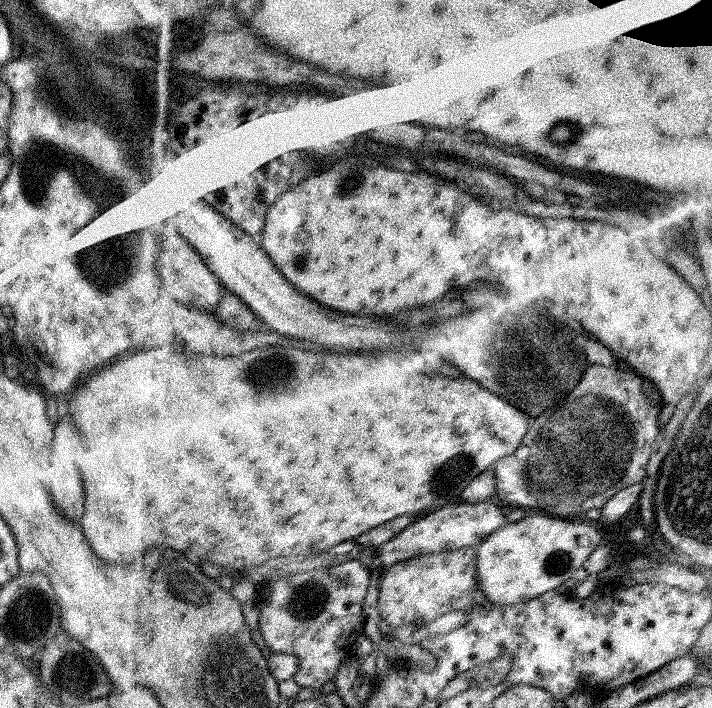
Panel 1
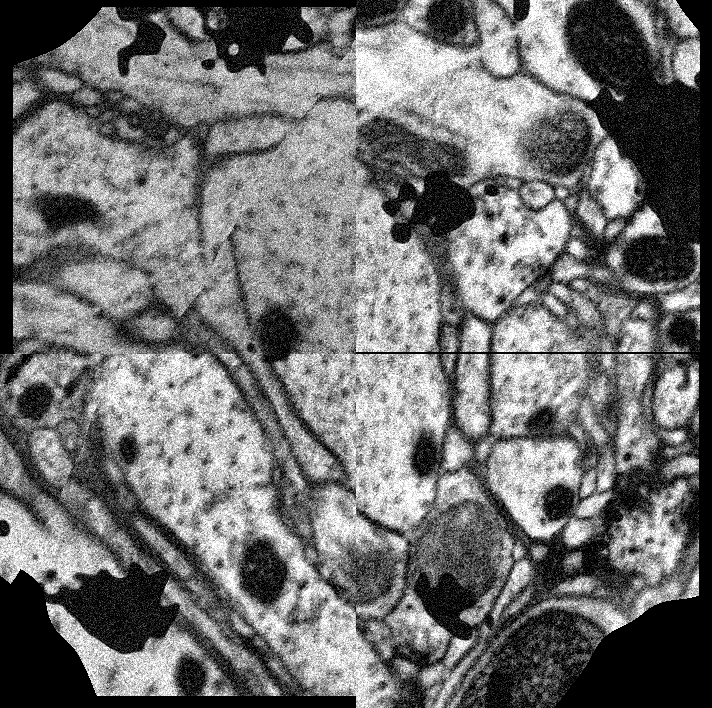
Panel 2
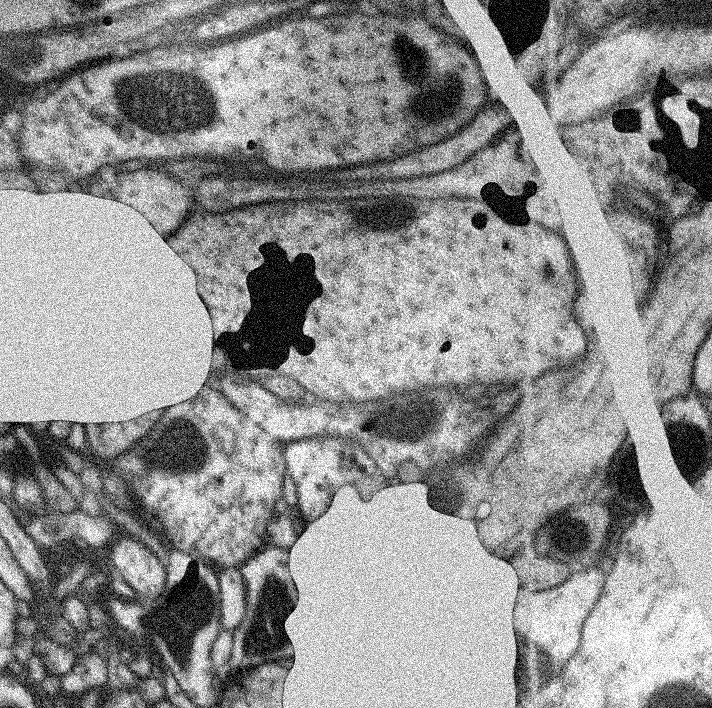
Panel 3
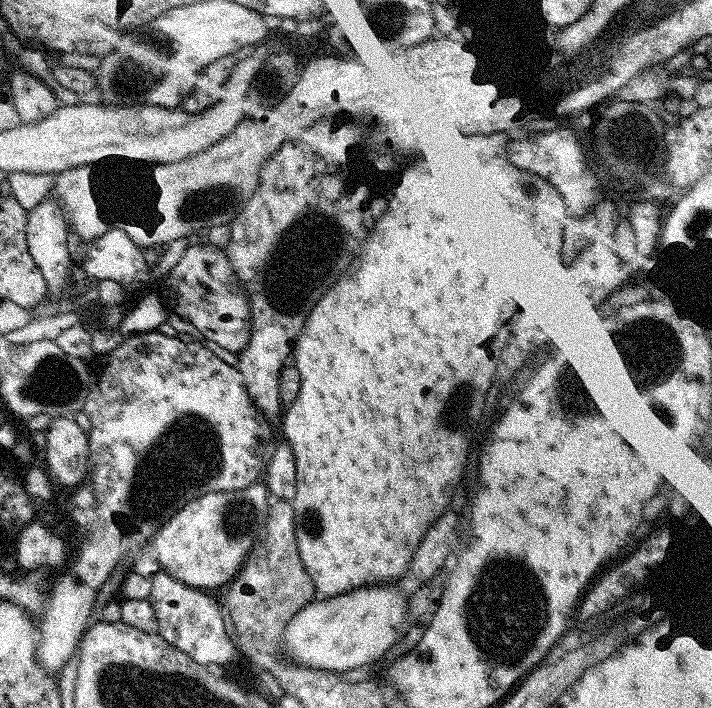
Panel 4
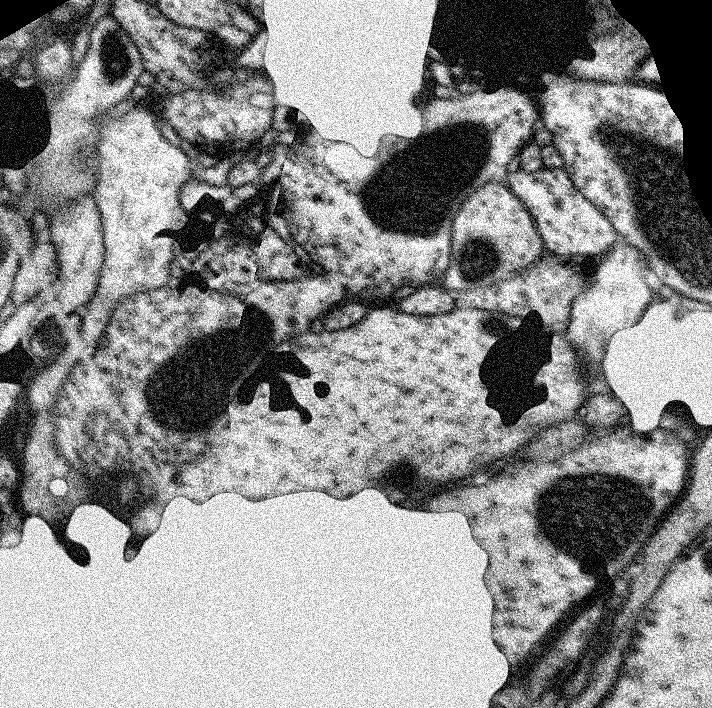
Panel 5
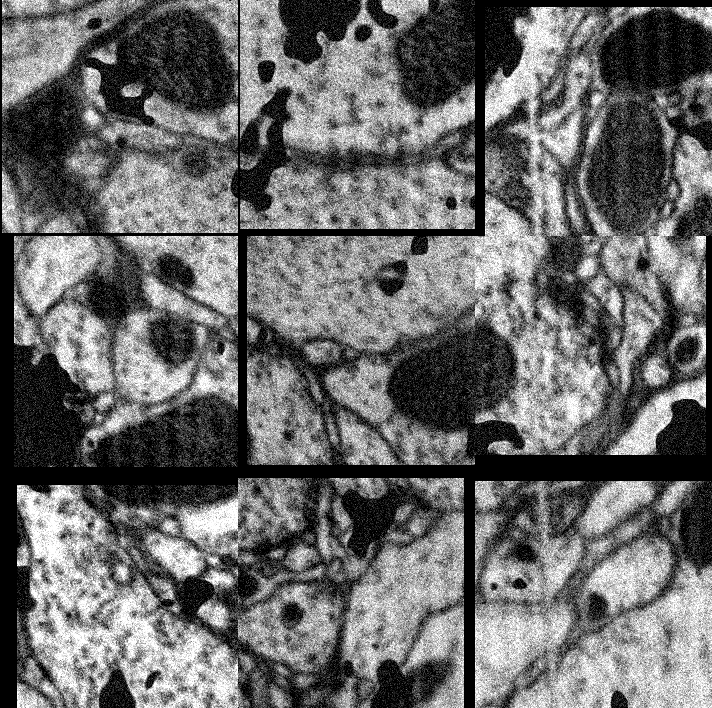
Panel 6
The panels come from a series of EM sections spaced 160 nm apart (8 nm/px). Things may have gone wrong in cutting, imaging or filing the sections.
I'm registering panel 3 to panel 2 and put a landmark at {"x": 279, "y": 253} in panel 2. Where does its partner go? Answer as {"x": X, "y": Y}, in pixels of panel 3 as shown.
{"x": 478, "y": 256}

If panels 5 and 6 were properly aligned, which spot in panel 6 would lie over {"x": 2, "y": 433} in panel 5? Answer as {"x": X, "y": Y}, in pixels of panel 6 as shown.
{"x": 646, "y": 421}

